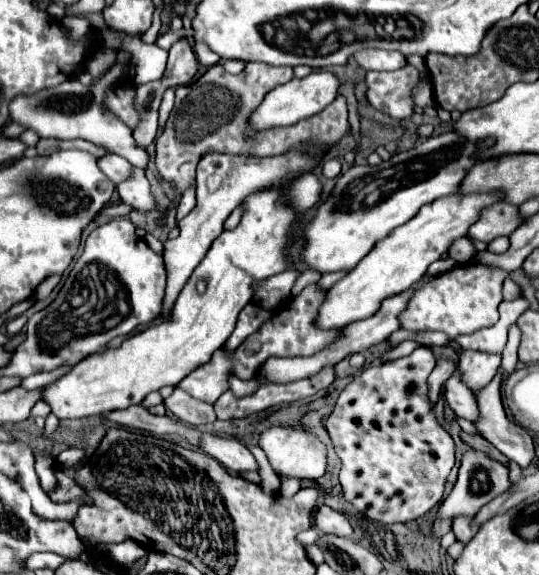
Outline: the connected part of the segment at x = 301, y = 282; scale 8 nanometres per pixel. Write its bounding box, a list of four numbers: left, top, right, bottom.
[291,269,321,297]

